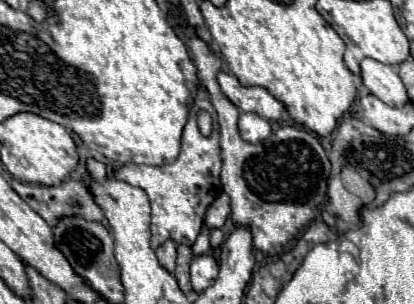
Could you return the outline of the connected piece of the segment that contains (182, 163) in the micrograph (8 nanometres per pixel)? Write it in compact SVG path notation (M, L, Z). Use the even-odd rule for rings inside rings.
M205 88L197 90L195 102L189 110L187 124L183 128L181 136L181 152L175 162L163 164L163 166L137 166L127 164L119 166L111 172L115 180L127 182L131 186L137 186L147 192L151 202L151 248L155 250L167 240L173 240L175 244L191 246L201 230L203 216L209 208L209 204L221 194L221 156L219 156L219 122L217 112L209 100L209 94ZM207 110L213 118L213 132L209 138L201 136L197 128L197 112Z

